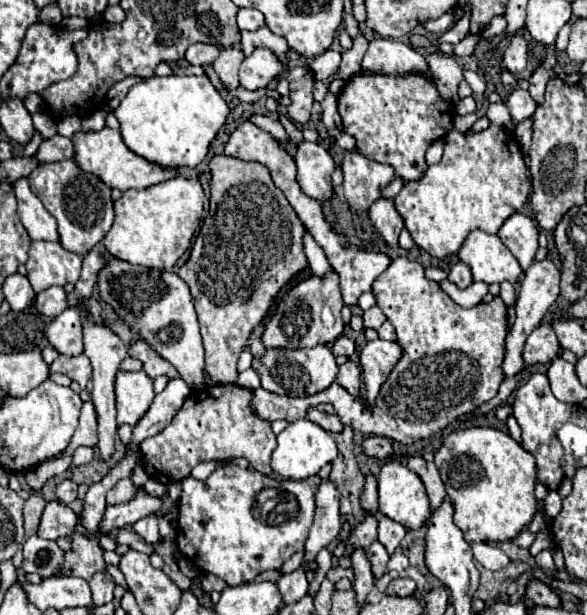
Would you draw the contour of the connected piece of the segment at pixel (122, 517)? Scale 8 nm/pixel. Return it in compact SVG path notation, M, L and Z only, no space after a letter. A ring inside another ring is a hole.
M138 488L130 502L106 508L104 518L100 522L100 530L104 534L110 534L118 528L134 524L150 514L156 514L162 508L162 504L164 504L164 498L152 498L152 494L144 494L144 490Z

